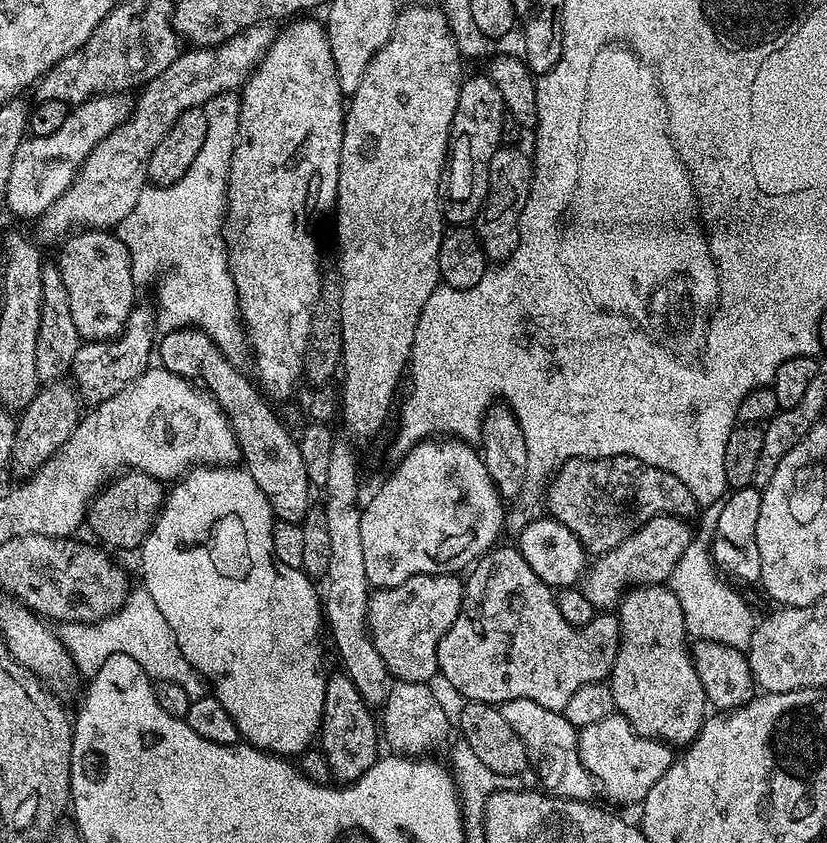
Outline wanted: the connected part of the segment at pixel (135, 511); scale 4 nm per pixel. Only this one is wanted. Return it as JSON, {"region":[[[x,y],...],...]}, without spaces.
{"region":[[[135,470],[125,471],[100,489],[88,509],[87,527],[92,527],[96,531],[97,538],[95,539],[105,540],[105,542],[100,542],[107,545],[109,549],[139,549],[149,532],[152,531],[152,525],[156,523],[156,518],[160,515],[161,508],[164,507],[165,499],[165,485],[155,476],[147,476],[146,473]]]}

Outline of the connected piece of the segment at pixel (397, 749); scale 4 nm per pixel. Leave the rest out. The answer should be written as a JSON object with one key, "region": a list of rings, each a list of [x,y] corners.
{"region":[[[396,680],[389,687],[388,699],[382,705],[382,740],[393,753],[419,757],[432,754],[448,740],[448,712],[440,705],[440,700],[431,692],[428,684],[411,684],[405,680]]]}

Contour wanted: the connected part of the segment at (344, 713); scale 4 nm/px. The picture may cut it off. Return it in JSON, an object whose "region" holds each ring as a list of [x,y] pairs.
{"region":[[[337,670],[326,679],[326,698],[322,704],[322,718],[318,733],[318,748],[323,752],[329,764],[331,779],[336,782],[351,782],[378,759],[376,751],[382,748],[382,740],[378,735],[378,720],[372,717],[370,706],[365,703],[362,694],[358,694],[358,686],[348,677],[348,673]]]}

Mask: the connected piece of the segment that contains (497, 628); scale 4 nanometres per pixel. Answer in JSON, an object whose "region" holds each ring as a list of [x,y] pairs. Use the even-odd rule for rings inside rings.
{"region":[[[496,546],[485,552],[475,564],[471,565],[470,571],[467,573],[468,580],[466,576],[463,581],[464,603],[460,606],[460,613],[454,618],[452,625],[442,634],[442,638],[438,642],[439,675],[441,677],[444,675],[464,695],[465,701],[477,700],[483,704],[499,706],[514,698],[530,698],[534,702],[538,702],[538,706],[546,706],[546,710],[554,710],[558,714],[563,713],[566,702],[570,702],[570,694],[574,694],[574,690],[578,690],[578,686],[586,686],[586,682],[594,682],[595,680],[603,681],[611,673],[620,649],[622,635],[620,621],[612,614],[597,614],[584,628],[570,626],[570,622],[566,622],[566,618],[562,618],[562,614],[558,614],[556,592],[549,588],[546,582],[542,582],[542,578],[538,578],[538,574],[534,574],[534,570],[530,570],[530,562],[526,562],[526,558],[522,558],[519,547],[500,547]]]}

